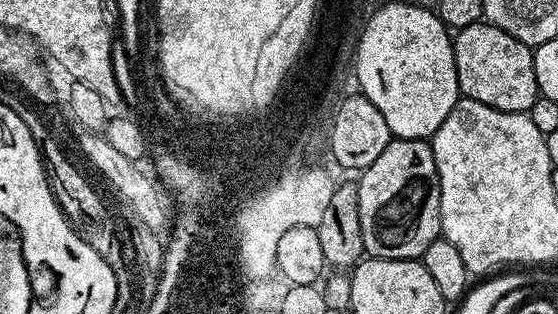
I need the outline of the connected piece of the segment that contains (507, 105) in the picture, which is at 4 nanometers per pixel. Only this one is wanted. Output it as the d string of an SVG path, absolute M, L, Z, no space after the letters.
M485 19L457 30L453 34L452 40L456 75L458 76L458 92L465 100L484 103L488 107L505 113L529 114L532 103L536 103L536 99L540 95L536 83L534 49L531 46L520 43L520 39L512 39L512 35L508 35L508 31L500 31L500 27L490 24Z

